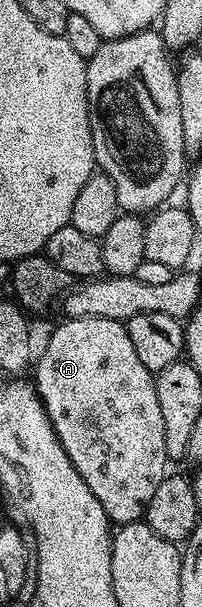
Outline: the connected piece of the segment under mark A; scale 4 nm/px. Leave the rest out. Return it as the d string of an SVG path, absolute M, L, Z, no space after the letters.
M64 318L62 320L63 324L52 333L47 339L47 344L43 347L43 352L38 352L37 358L33 363L33 371L35 367L35 379L33 378L33 386L35 392L39 395L39 400L43 403L43 408L45 413L49 417L49 421L53 425L53 429L57 433L57 437L61 441L61 445L65 449L65 453L69 457L69 461L73 461L73 465L77 469L77 473L81 473L81 481L85 481L85 485L89 485L89 490L93 493L93 497L97 497L97 501L101 501L101 509L105 509L108 519L111 520L112 524L119 525L124 521L129 523L140 522L146 516L147 506L149 505L150 499L153 497L153 493L157 490L157 485L161 485L164 475L168 474L169 471L169 460L167 457L167 450L165 449L165 421L161 418L161 405L157 401L157 389L155 388L155 375L149 369L145 369L145 364L137 357L137 353L133 350L133 341L129 341L129 333L127 332L126 326L123 323L118 323L117 321L109 321L108 319L69 319Z

